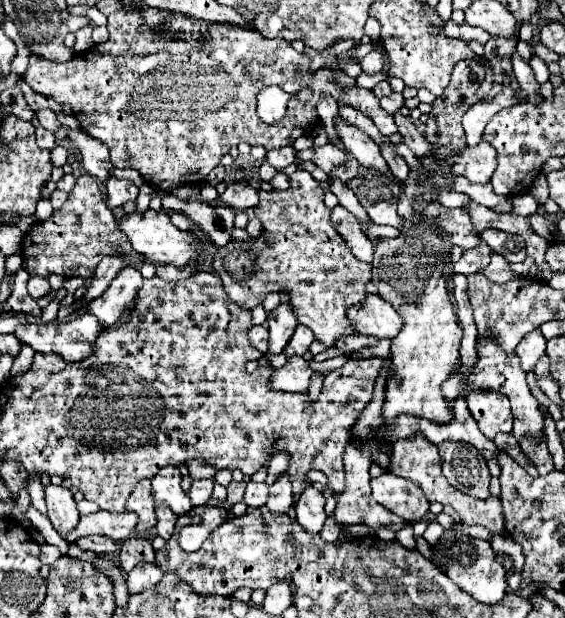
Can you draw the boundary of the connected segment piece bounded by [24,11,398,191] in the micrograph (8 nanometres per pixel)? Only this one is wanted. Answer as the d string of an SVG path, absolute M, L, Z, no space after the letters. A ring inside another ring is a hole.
M116 11L108 19L108 31L110 39L102 45L94 45L84 53L78 53L72 61L66 63L52 63L36 53L30 55L28 71L24 73L24 81L42 95L48 95L56 99L58 103L68 103L74 109L74 115L80 123L80 129L88 133L90 137L102 141L110 149L112 163L116 167L132 167L136 169L144 181L160 191L172 191L182 185L198 185L206 179L206 175L220 165L222 155L230 151L230 147L238 145L240 141L248 141L250 145L262 145L264 149L280 149L292 143L292 131L294 127L306 129L310 125L316 125L316 109L314 105L322 99L322 95L332 95L336 101L344 101L352 105L354 109L372 115L374 125L378 131L386 137L398 131L392 113L384 111L380 107L380 99L370 89L338 89L330 77L334 75L330 69L316 71L314 77L310 77L308 67L310 59L304 53L298 53L292 49L288 41L282 39L266 39L258 31L250 31L244 27L234 25L220 25L220 23L208 23L198 21L188 15L174 13L174 21L170 21L172 29L180 29L182 39L174 37L158 37L150 31L142 33L140 23L132 19L124 11ZM198 33L206 33L210 37L210 45L206 49L198 49L194 45L194 37ZM278 85L290 93L288 111L278 123L264 123L256 115L256 95L262 87ZM302 87L312 87L312 109L296 99L296 93Z

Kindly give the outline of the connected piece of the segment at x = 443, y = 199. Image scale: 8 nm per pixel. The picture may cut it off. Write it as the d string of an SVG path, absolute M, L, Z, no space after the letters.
M452 191L440 193L438 197L440 197L440 203L442 203L444 207L448 207L448 209L454 209L454 207L460 207L460 209L462 209L462 207L470 201L464 193L456 193L456 191L454 191L454 193L452 193Z

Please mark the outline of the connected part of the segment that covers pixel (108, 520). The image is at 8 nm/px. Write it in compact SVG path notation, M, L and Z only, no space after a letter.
M98 511L94 515L80 515L78 525L64 535L68 543L78 541L80 537L88 535L106 535L112 537L114 541L124 541L128 535L134 533L134 525L138 523L138 517L134 513L108 513L108 511Z

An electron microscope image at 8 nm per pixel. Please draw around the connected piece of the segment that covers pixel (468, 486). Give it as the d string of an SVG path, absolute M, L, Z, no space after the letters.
M444 441L440 445L442 455L442 471L448 479L448 483L456 489L460 489L466 495L472 495L476 499L488 499L490 491L490 471L480 455L480 451L468 443L452 443Z

